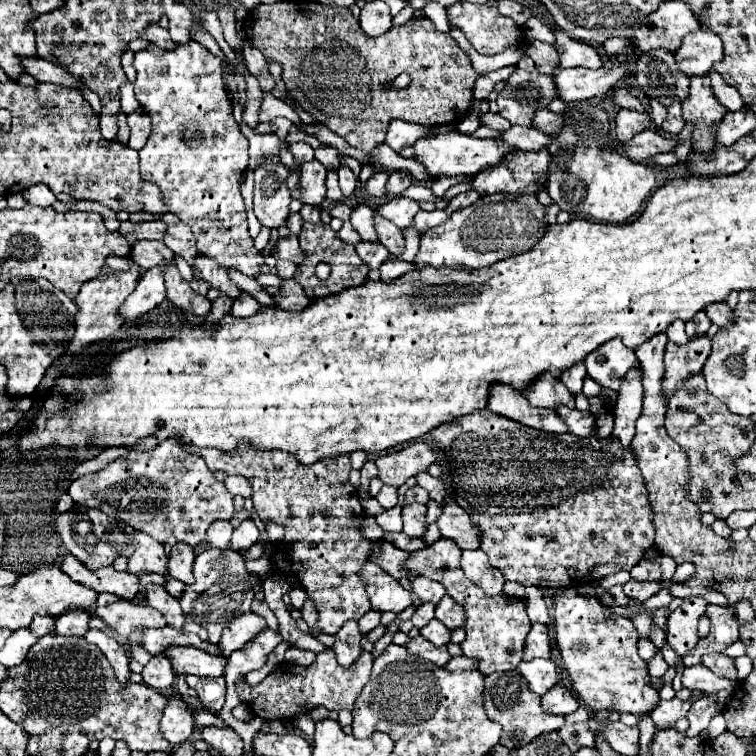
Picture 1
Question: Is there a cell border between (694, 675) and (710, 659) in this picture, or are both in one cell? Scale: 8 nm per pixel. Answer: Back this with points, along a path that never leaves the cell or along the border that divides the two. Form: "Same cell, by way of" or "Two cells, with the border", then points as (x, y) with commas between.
Two cells, with the border (701, 663), (703, 664), (703, 666), (706, 666), (709, 670), (711, 670), (711, 672), (717, 674), (717, 676), (728, 678), (729, 680), (737, 682)

